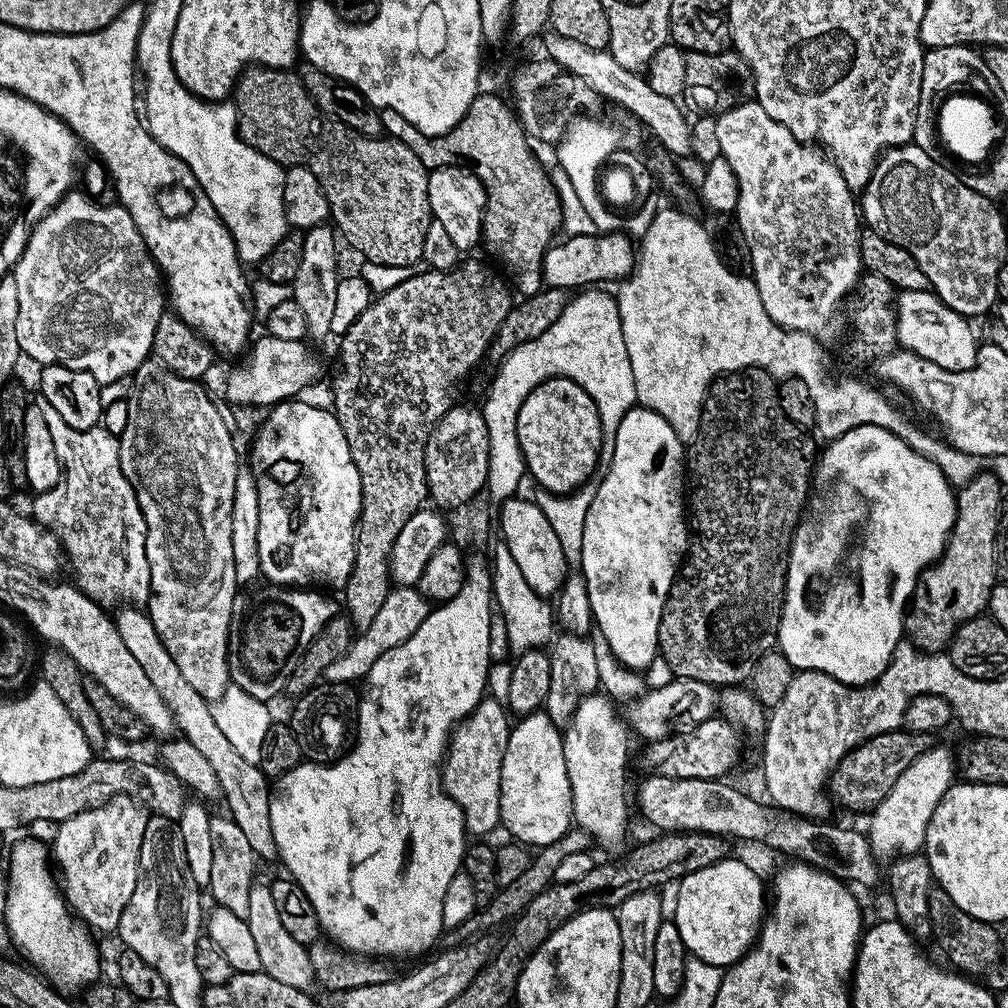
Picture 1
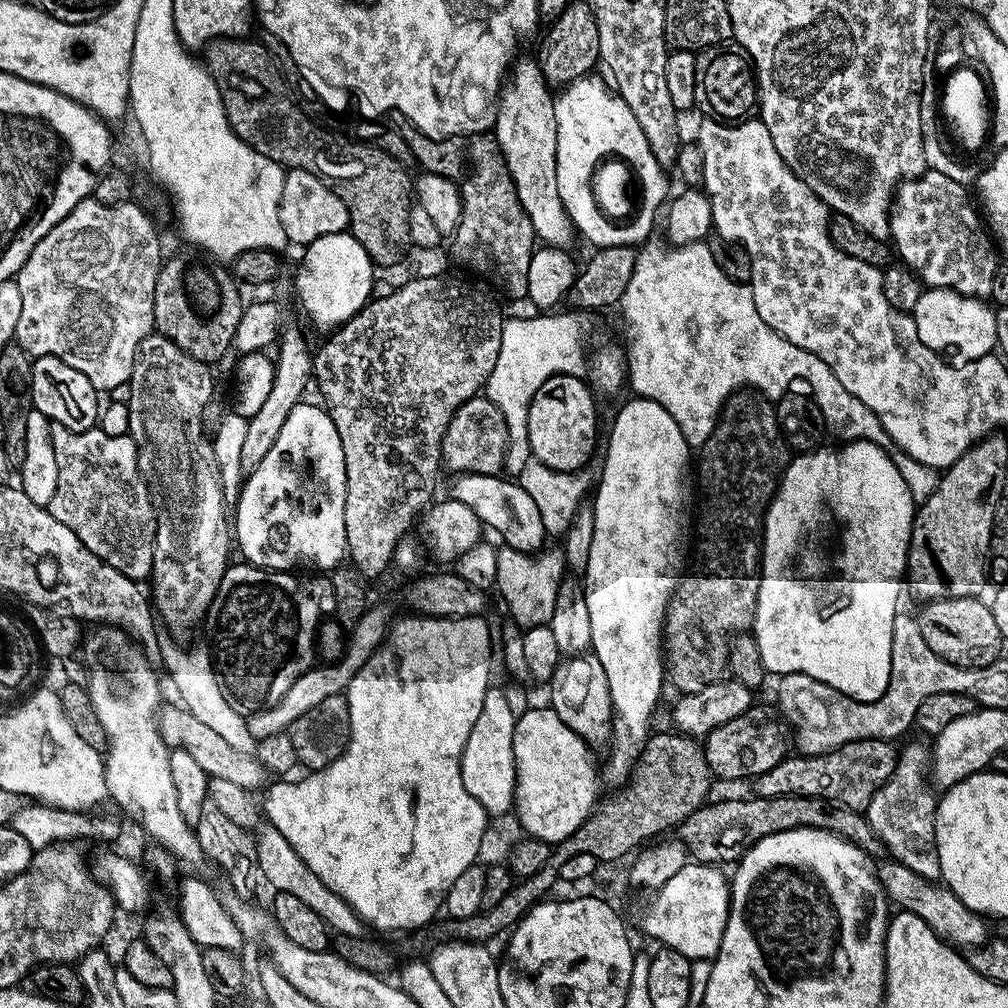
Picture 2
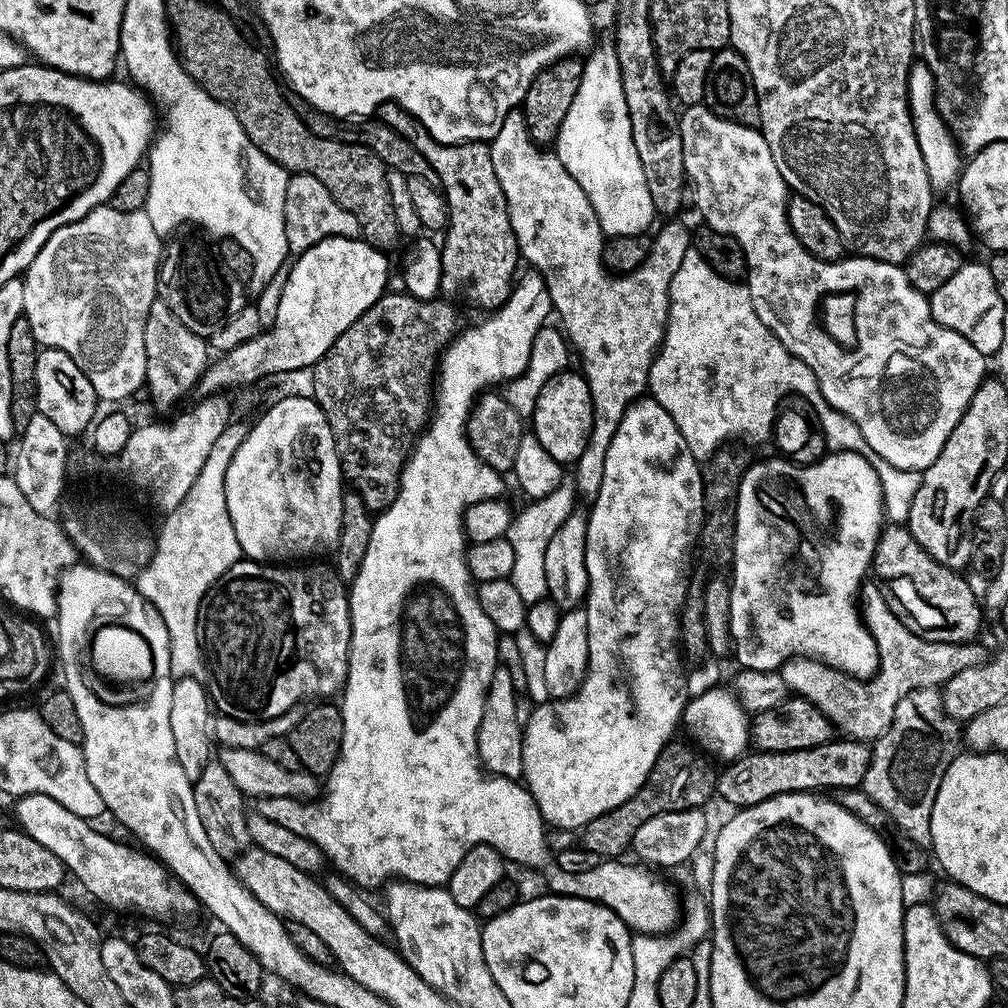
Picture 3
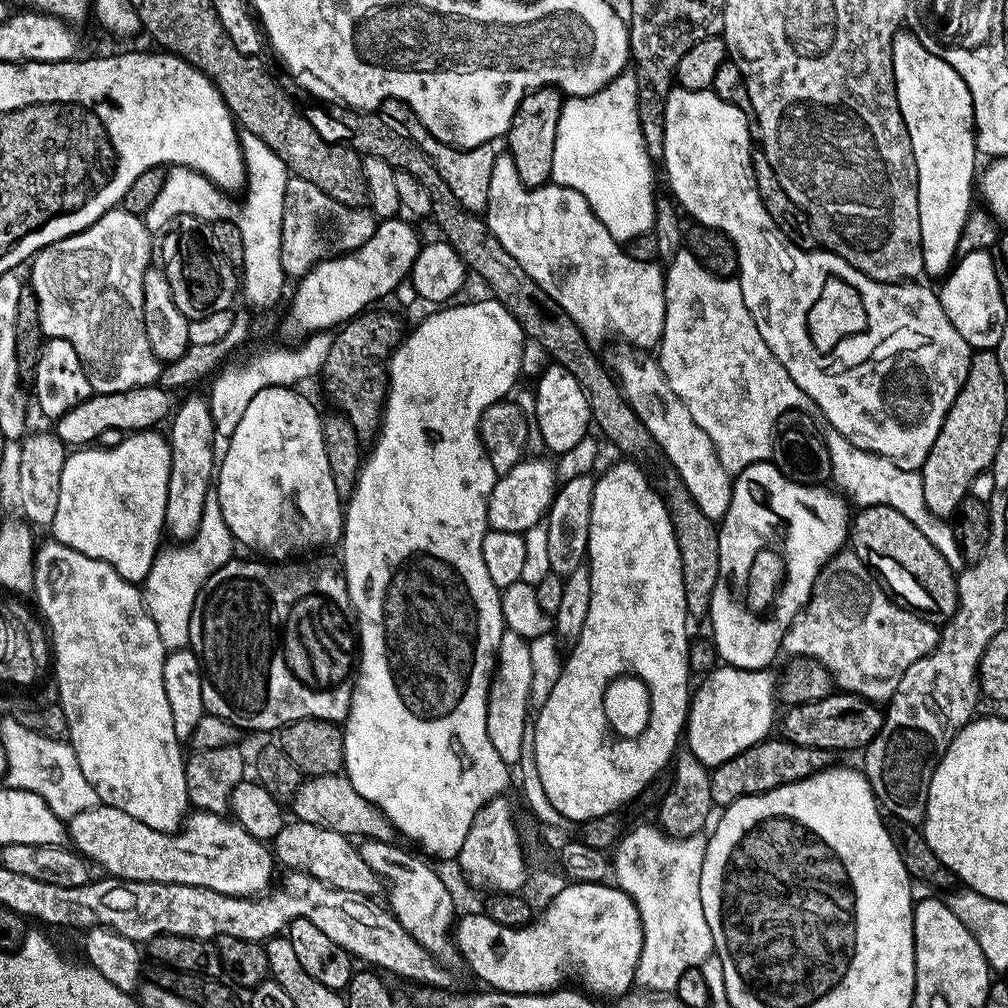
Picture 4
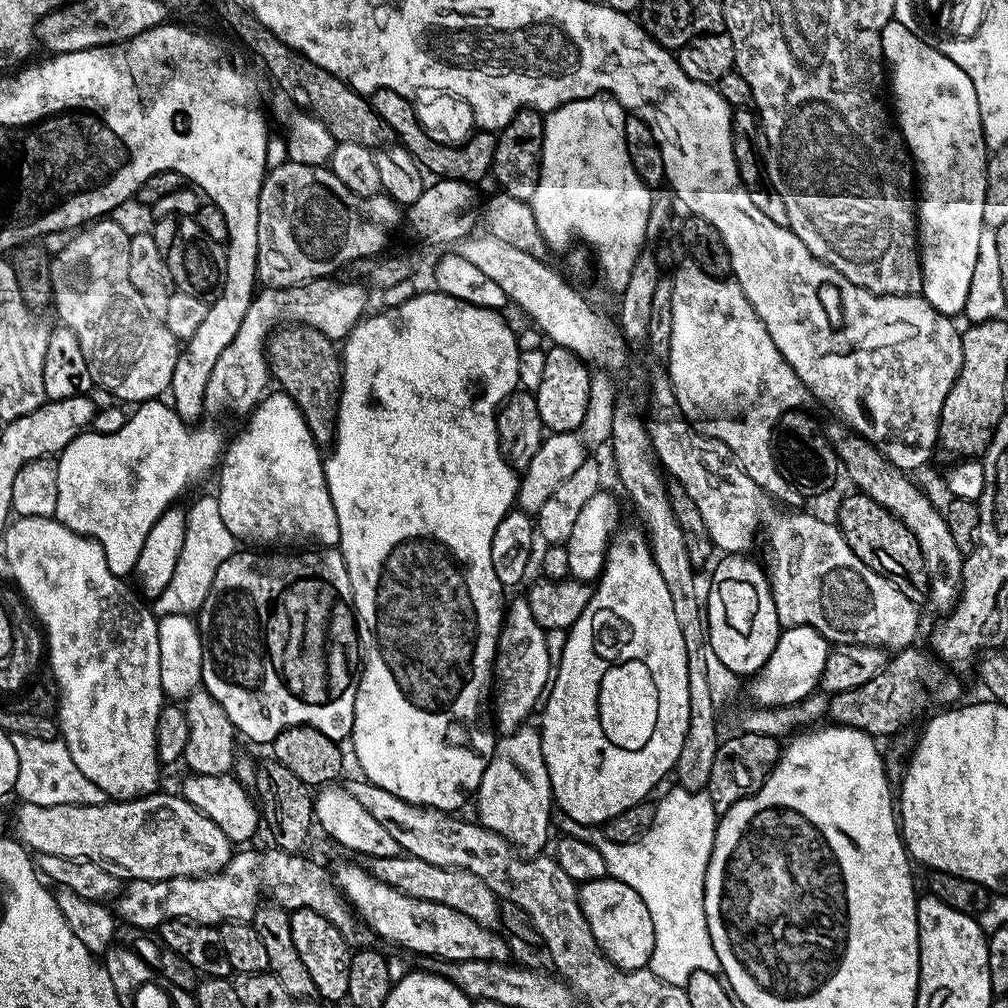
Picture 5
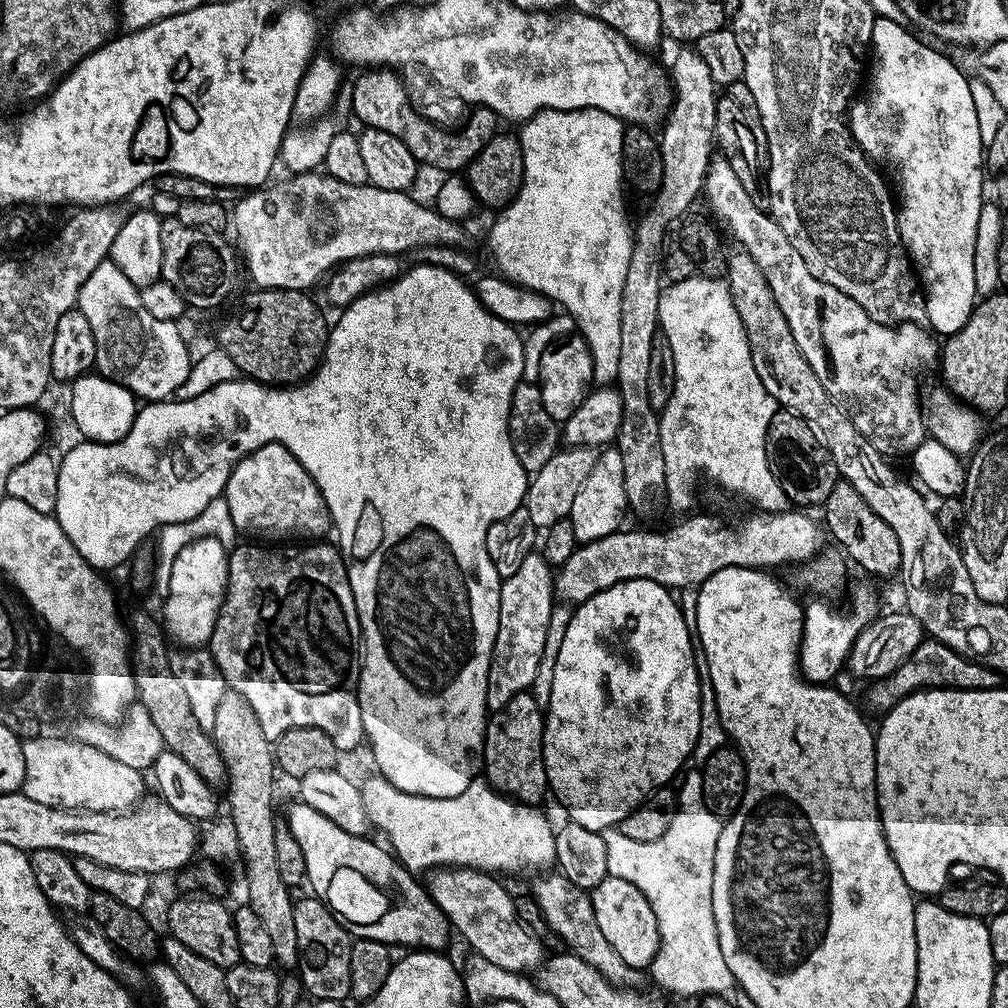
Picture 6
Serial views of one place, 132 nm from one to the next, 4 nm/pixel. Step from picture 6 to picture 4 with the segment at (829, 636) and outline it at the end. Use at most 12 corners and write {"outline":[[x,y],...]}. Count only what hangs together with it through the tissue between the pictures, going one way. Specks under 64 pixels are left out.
{"outline":[[719,666],[690,696],[686,748],[711,770],[769,739],[778,680]]}

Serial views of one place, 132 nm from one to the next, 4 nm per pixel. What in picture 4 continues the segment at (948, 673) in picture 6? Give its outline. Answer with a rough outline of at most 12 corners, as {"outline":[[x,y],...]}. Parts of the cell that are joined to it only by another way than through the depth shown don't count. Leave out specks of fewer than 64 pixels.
{"outline":[[837,691],[793,704],[783,739],[836,754],[867,748],[879,703]]}

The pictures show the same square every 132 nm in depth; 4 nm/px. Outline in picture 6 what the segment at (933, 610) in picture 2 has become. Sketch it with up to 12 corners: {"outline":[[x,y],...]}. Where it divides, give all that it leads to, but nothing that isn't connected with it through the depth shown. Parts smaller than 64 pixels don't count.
{"outline":[[837,479],[822,505],[827,535],[876,576],[900,570],[898,534]]}

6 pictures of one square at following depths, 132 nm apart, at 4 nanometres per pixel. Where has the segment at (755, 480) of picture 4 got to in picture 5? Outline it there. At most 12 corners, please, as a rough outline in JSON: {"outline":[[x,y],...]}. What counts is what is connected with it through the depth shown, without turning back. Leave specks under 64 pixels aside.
{"outline":[[728,554],[706,588],[706,643],[740,678],[778,625],[765,569]]}

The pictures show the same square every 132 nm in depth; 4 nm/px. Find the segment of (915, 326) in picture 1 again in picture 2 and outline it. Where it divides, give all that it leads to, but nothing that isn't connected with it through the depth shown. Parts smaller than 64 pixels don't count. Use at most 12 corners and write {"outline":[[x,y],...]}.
{"outline":[[954,288],[911,310],[930,350],[977,360],[997,347],[996,312]]}

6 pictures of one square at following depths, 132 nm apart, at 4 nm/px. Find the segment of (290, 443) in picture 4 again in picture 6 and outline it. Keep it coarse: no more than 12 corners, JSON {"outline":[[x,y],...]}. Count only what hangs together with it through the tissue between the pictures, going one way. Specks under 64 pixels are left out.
{"outline":[[281,444],[232,467],[237,533],[312,542],[330,532],[314,478]]}

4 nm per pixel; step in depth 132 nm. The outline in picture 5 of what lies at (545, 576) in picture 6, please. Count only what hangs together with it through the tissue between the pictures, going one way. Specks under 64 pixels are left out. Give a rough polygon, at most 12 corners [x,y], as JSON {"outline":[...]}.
{"outline":[[527,599],[507,601],[492,661],[494,728],[525,727],[553,670]]}

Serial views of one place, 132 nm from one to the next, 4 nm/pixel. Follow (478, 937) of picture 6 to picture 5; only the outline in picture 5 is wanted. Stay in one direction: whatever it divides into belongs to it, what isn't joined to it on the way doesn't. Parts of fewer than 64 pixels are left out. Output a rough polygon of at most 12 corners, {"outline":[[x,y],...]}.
{"outline":[[407,854],[373,859],[374,878],[450,906],[482,927],[501,901],[474,874]]}

